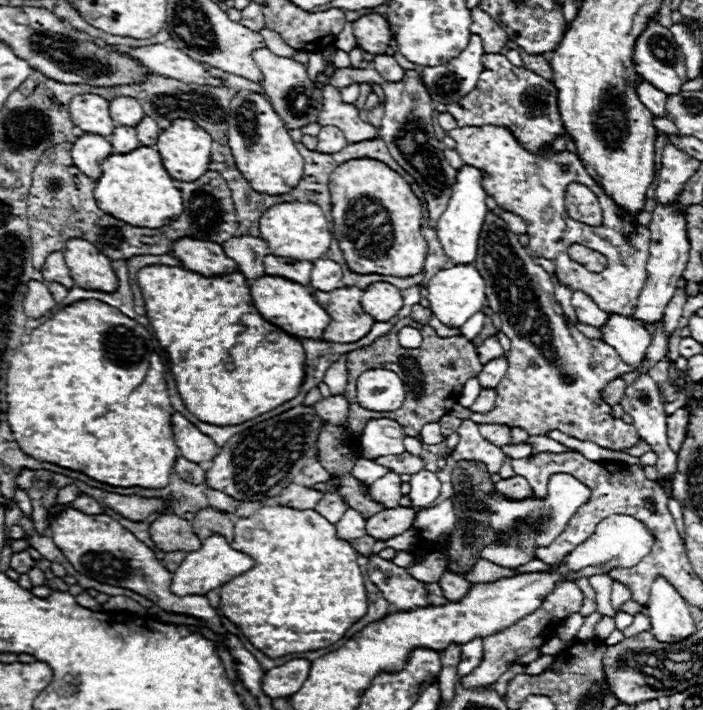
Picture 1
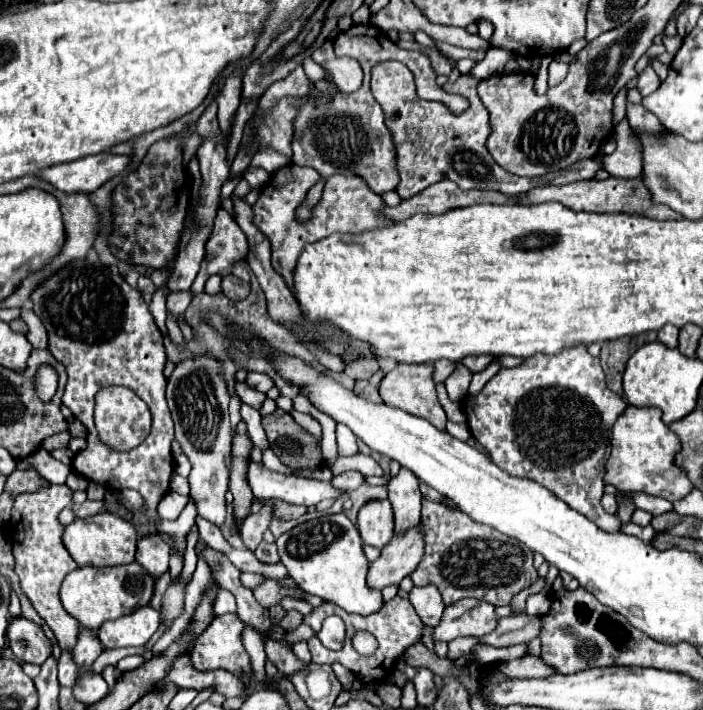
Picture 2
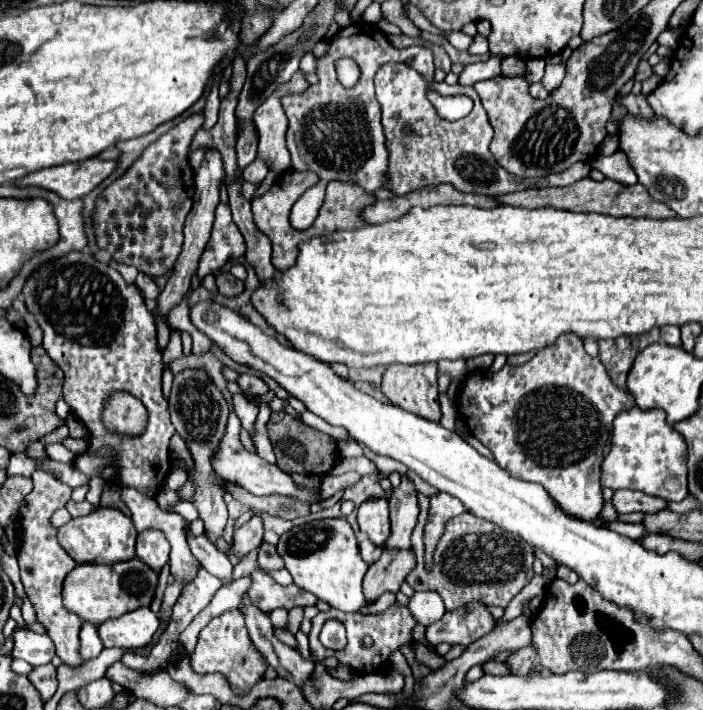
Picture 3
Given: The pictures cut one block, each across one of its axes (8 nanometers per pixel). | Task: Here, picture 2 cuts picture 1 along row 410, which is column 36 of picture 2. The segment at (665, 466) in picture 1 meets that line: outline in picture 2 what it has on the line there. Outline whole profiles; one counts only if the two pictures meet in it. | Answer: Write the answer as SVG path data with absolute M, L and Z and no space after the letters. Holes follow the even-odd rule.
M26 618L10 620L10 648L14 656L28 664L42 664L52 654L52 642L44 636L38 624Z

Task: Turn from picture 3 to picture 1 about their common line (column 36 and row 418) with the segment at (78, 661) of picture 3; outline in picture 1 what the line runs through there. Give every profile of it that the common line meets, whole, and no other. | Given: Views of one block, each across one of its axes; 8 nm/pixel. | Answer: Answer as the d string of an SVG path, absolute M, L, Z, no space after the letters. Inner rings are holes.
M492 212L486 214L486 222L482 226L478 238L478 256L474 266L482 274L486 282L486 296L488 306L500 316L502 332L510 338L510 354L508 354L508 372L506 378L496 386L496 406L488 414L472 414L472 420L478 424L502 424L502 426L520 426L530 436L548 436L550 430L560 430L576 440L588 440L598 444L600 448L610 450L626 450L638 444L640 436L632 424L626 424L620 418L612 416L612 406L606 404L600 396L600 390L618 378L618 374L626 370L634 370L626 366L616 350L600 340L590 340L580 334L576 328L566 324L562 316L562 308L554 298L554 284L552 276L536 264L526 250L518 244L518 236L506 228L506 224L494 216Z

